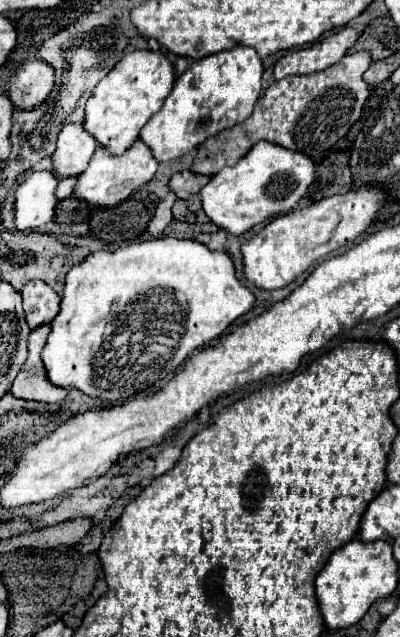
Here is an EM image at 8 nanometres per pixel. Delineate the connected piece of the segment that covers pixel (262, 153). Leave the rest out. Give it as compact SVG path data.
M257 142L235 166L223 168L201 188L201 206L217 228L241 236L265 220L291 212L305 196L313 178L315 164L305 154L285 150L271 142Z

